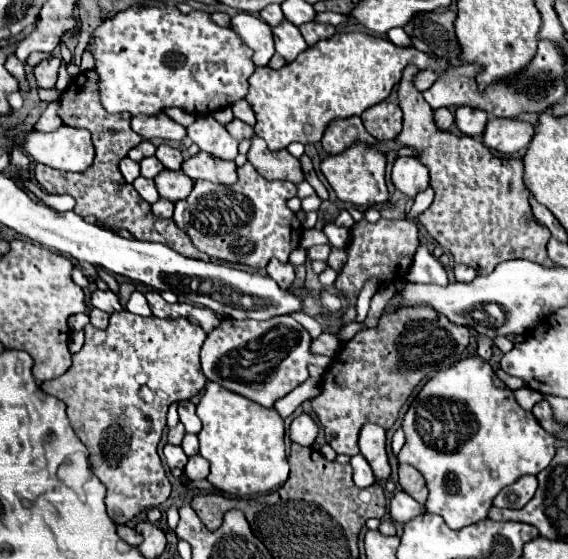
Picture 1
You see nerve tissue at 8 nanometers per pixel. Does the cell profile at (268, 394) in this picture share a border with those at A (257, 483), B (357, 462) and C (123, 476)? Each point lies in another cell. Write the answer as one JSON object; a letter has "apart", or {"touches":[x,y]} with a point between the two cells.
{"A":{"touches":[239,394]},"B":"apart","C":{"touches":[199,358]}}

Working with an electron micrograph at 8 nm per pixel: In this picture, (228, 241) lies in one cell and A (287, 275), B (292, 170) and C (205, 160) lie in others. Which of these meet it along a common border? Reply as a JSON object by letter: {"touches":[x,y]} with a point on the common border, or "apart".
{"A":{"touches":[275,258]},"B":{"touches":[268,178]},"C":{"touches":[220,183]}}

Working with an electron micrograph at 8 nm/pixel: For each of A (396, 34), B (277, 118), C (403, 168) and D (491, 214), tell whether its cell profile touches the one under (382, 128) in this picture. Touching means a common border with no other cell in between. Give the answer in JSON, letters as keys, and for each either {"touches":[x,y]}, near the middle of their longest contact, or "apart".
{"A":"apart","B":{"touches":[372,105]},"C":"apart","D":{"touches":[401,119]}}

